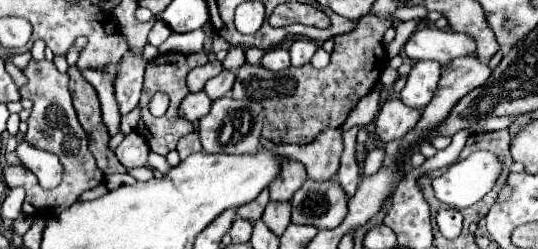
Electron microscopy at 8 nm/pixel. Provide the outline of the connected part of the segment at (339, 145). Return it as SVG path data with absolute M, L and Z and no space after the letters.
M323 129L315 141L307 143L307 145L279 145L275 147L275 144L267 139L260 137L260 143L264 150L272 153L283 153L283 157L289 157L289 159L295 159L295 161L301 161L305 167L307 167L307 175L315 181L329 181L337 169L339 169L339 157L343 153L343 141L341 141L341 129Z

